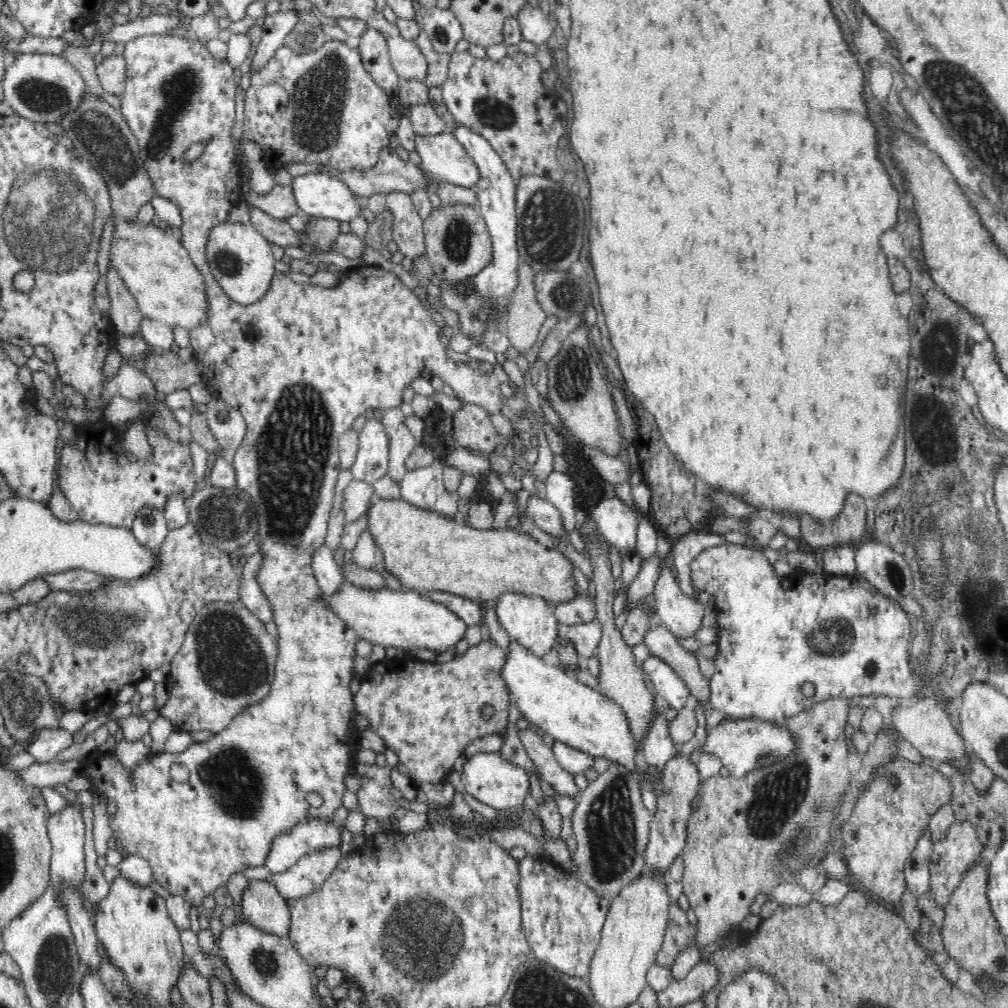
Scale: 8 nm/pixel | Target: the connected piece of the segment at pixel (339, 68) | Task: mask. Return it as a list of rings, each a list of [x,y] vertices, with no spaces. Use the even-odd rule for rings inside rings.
[[[328,38],[328,41],[316,49],[315,51],[309,50],[301,53],[297,48],[288,47],[280,44],[277,51],[273,54],[273,57],[257,71],[251,74],[251,83],[244,94],[244,121],[242,125],[243,138],[248,140],[254,140],[256,144],[261,148],[264,155],[263,160],[268,160],[268,164],[280,164],[285,162],[288,164],[298,165],[301,162],[305,163],[319,163],[332,167],[333,172],[341,171],[360,171],[372,168],[377,162],[381,150],[388,148],[390,137],[395,133],[398,128],[398,121],[404,115],[400,108],[400,102],[396,94],[388,94],[385,90],[382,90],[381,86],[374,82],[370,73],[366,70],[364,63],[362,62],[359,50],[348,47],[345,43],[333,41]]]

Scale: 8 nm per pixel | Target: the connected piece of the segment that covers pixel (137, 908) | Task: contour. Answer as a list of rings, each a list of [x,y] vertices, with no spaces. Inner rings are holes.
[[[121,874],[110,884],[110,892],[97,904],[93,911],[93,920],[97,938],[102,943],[104,952],[126,975],[126,983],[133,989],[135,997],[138,997],[142,1003],[152,1003],[152,1005],[158,1003],[162,1007],[167,1007],[170,1004],[171,989],[178,986],[177,978],[186,956],[179,928],[168,915],[165,899],[154,893],[150,886],[138,885]]]

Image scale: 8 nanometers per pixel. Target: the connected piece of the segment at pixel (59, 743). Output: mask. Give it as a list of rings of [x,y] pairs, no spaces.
[[[42,729],[40,736],[36,738],[36,741],[28,746],[28,753],[36,759],[35,762],[45,763],[55,760],[55,757],[59,752],[69,749],[75,744],[75,737],[69,731],[63,729]]]

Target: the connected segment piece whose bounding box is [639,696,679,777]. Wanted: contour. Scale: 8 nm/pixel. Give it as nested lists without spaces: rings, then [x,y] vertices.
[[[656,696],[656,718],[652,720],[648,734],[641,744],[643,753],[639,757],[639,766],[644,768],[657,768],[659,776],[663,776],[664,765],[672,757],[678,756],[678,747],[669,734],[669,724],[662,715],[663,701]]]

